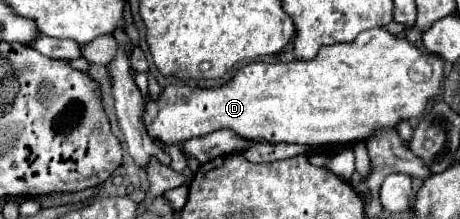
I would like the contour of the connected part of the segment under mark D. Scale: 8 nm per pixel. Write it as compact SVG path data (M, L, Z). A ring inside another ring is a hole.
M377 27L377 29L367 29L365 33L359 33L357 39L353 39L351 43L337 43L337 45L331 45L331 47L321 47L319 53L309 61L295 59L295 61L289 61L289 63L247 63L221 87L209 87L207 89L207 87L191 87L187 83L171 83L161 91L159 101L155 101L151 95L147 95L145 111L143 111L143 125L145 125L145 131L149 133L151 139L157 139L165 145L171 145L171 143L177 145L181 141L187 141L187 139L193 139L193 137L203 137L203 135L209 135L209 133L219 131L219 129L231 129L239 137L249 139L249 141L257 141L257 143L297 143L297 145L311 145L311 147L333 145L333 143L345 145L345 143L355 143L359 139L367 139L375 129L395 127L403 119L413 119L413 117L423 115L427 103L439 91L441 77L443 77L443 61L437 55L425 55L417 47L413 47L407 39L395 39L387 29Z

